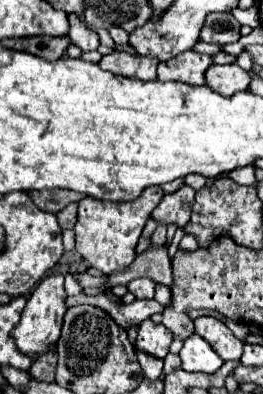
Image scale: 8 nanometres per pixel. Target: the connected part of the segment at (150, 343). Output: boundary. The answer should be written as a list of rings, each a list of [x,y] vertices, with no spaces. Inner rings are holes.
[[[144,320],[140,324],[140,332],[136,338],[136,348],[144,350],[152,356],[164,358],[168,354],[168,346],[172,342],[172,332],[164,324],[156,324],[152,320]]]

